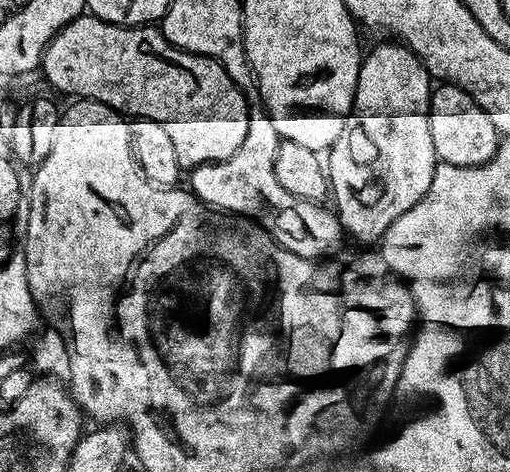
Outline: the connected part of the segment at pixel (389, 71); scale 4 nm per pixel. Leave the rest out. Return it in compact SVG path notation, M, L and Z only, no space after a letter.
M390 39L383 41L386 41L383 45L376 46L371 53L367 52L363 56L360 75L356 83L356 95L350 108L350 114L346 116L344 131L340 131L336 143L331 145L328 150L328 172L332 190L332 208L338 215L338 222L342 224L345 236L349 240L351 237L352 240L359 241L362 245L370 245L373 241L374 244L381 242L382 236L388 231L388 227L392 227L392 223L396 219L400 219L400 215L404 215L404 211L412 211L412 207L416 207L416 203L420 203L420 199L424 199L428 187L432 187L432 175L436 171L438 164L440 164L436 155L436 147L432 147L432 131L430 130L430 95L432 92L430 72L422 65L420 58L407 46L395 43Z

